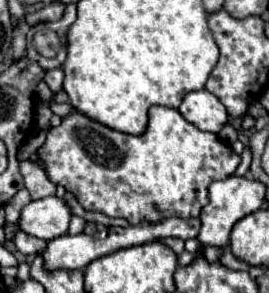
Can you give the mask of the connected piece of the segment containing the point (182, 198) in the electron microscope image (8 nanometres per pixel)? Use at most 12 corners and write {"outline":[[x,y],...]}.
{"outline":[[150,107],[144,135],[74,111],[48,179],[130,225],[196,217],[240,155]]}

